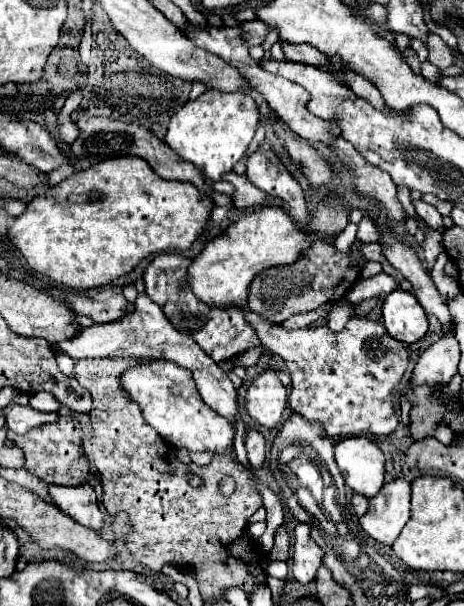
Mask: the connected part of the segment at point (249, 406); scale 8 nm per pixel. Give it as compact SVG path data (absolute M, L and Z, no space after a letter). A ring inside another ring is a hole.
M267 367L245 395L245 411L253 421L271 429L281 421L281 413L287 407L287 389L279 379L279 371Z

